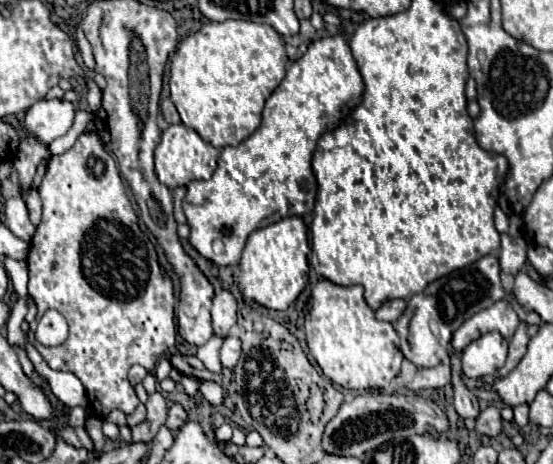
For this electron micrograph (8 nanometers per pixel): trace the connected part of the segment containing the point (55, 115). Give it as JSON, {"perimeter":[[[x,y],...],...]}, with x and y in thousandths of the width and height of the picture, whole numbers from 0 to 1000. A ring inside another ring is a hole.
{"perimeter":[[[74,216],[49,237],[42,272],[49,289],[89,310],[128,276],[132,254],[136,228],[125,216]]]}

